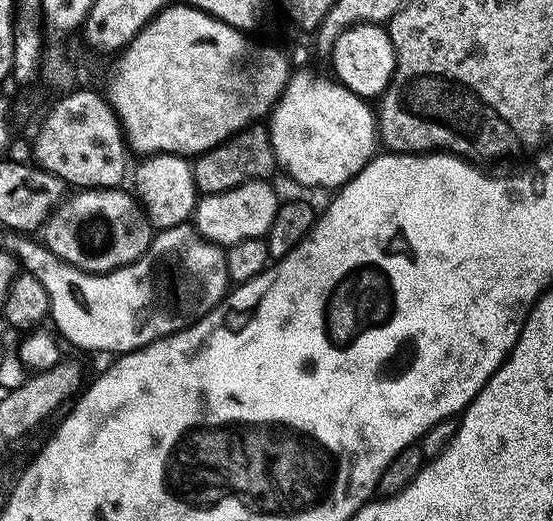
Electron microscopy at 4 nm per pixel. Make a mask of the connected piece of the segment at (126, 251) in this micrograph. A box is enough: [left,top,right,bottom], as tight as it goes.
[41,187,153,272]

